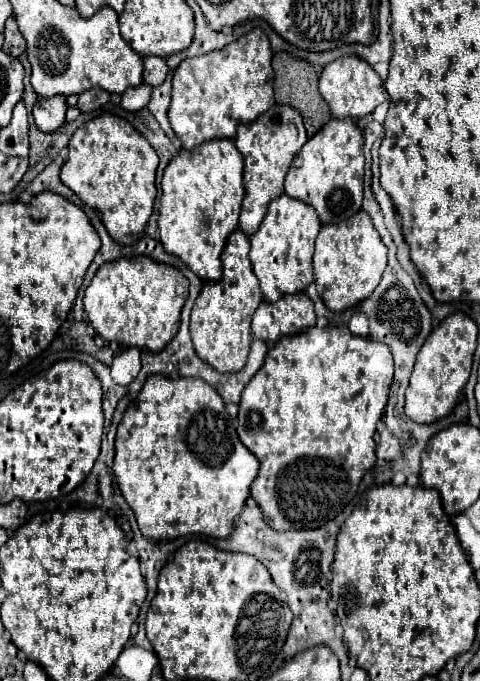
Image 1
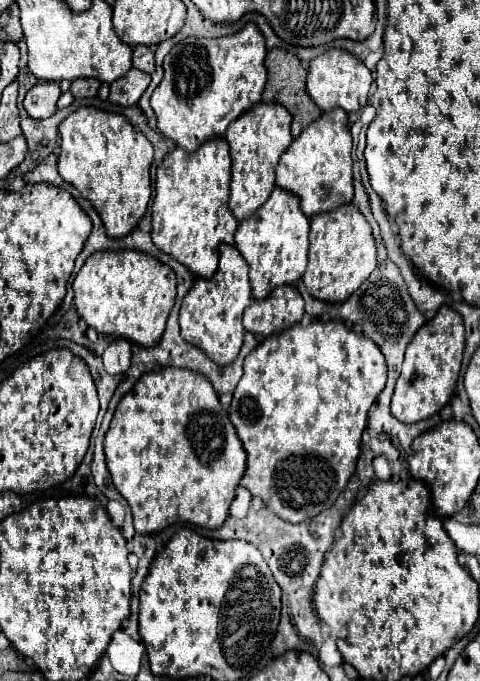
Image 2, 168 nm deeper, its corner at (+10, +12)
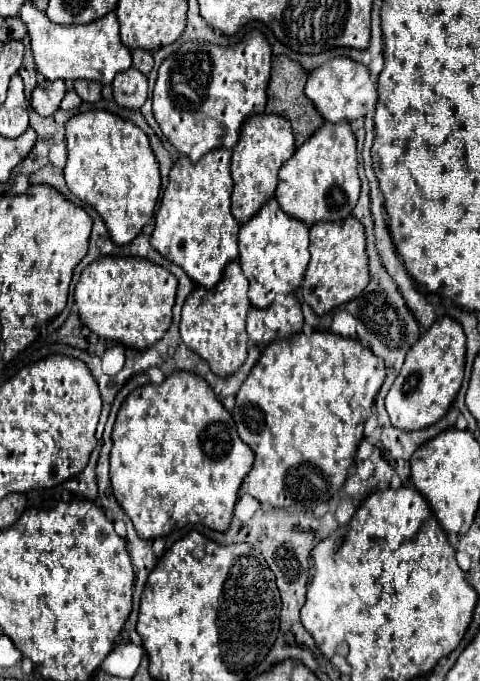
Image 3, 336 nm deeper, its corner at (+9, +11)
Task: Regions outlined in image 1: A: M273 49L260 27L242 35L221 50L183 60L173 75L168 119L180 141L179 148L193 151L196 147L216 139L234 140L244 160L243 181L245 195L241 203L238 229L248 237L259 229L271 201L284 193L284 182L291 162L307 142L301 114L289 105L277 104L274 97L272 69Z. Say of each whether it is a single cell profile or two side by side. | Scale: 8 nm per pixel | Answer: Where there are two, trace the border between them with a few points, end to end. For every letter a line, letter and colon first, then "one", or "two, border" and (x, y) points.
A: two, border (275, 104), (248, 123), (241, 124), (236, 130), (234, 139)

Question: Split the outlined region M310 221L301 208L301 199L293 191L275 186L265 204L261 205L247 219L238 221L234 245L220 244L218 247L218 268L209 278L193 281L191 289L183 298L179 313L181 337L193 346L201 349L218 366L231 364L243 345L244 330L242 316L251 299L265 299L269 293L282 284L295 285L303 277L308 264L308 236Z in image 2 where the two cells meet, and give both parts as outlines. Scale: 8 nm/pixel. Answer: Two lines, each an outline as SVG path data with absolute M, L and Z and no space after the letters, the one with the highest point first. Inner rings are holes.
M275 186L265 204L247 219L238 221L234 246L249 267L252 296L265 299L282 284L295 285L303 277L308 264L310 221L301 208L301 199L293 191Z
M220 244L218 247L218 268L209 278L193 281L191 289L183 298L179 313L181 337L201 349L218 366L231 364L243 345L244 330L242 316L251 304L252 290L249 280L249 267L241 252L234 245Z

